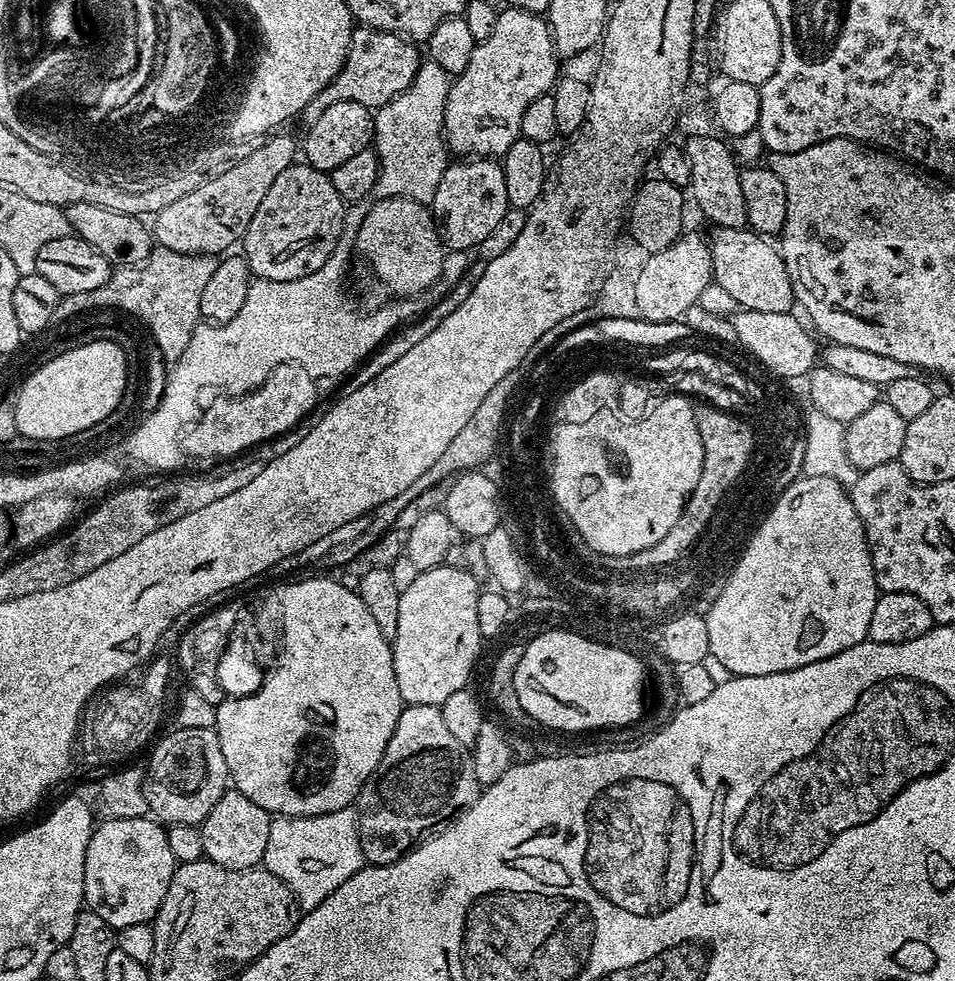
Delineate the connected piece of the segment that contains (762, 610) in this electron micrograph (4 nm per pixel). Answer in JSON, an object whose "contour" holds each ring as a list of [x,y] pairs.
{"contour":[[[801,475],[781,493],[776,504],[766,514],[766,522],[758,530],[756,540],[751,540],[749,548],[742,554],[741,564],[734,570],[731,582],[726,584],[724,596],[718,597],[716,609],[710,613],[709,619],[710,654],[718,658],[718,662],[723,662],[726,670],[730,670],[733,676],[765,676],[810,666],[810,662],[818,662],[834,654],[842,654],[842,650],[850,650],[850,646],[858,646],[863,640],[868,639],[870,618],[874,615],[877,595],[878,589],[874,578],[872,555],[868,549],[868,539],[864,537],[864,527],[858,518],[858,510],[854,510],[849,489],[834,482],[834,478]]]}

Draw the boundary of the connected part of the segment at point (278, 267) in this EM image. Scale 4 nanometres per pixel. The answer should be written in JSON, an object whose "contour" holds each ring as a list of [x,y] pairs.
{"contour":[[[293,162],[278,179],[274,186],[262,198],[254,218],[250,218],[250,226],[244,232],[242,255],[248,263],[248,269],[258,280],[273,280],[274,282],[294,282],[298,278],[306,278],[306,274],[314,274],[318,266],[326,266],[326,258],[334,254],[334,250],[342,243],[345,235],[344,217],[346,202],[334,190],[332,177],[327,172],[319,172],[307,162]]]}

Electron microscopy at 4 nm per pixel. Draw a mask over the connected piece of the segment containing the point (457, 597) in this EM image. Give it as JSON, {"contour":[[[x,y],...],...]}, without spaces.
{"contour":[[[441,566],[420,572],[414,578],[410,590],[400,594],[398,602],[398,634],[391,641],[394,674],[398,678],[398,690],[401,701],[409,704],[440,705],[454,694],[454,690],[469,687],[472,667],[476,664],[476,655],[480,652],[482,637],[478,630],[478,610],[476,603],[482,591],[467,568]]]}

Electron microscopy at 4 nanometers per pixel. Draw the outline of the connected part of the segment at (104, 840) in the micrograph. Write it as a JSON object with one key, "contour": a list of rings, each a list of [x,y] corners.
{"contour":[[[139,816],[138,818],[118,818],[117,820],[110,820],[107,818],[101,819],[93,827],[92,837],[90,838],[90,846],[86,846],[86,874],[84,875],[84,902],[87,911],[98,914],[98,918],[102,918],[102,922],[106,922],[113,928],[119,930],[126,926],[138,926],[139,924],[151,924],[155,920],[158,910],[162,906],[162,898],[166,898],[166,890],[170,890],[170,878],[174,878],[176,873],[176,859],[174,853],[170,850],[170,842],[168,841],[168,834],[165,825],[161,824],[155,818],[148,816]]]}

